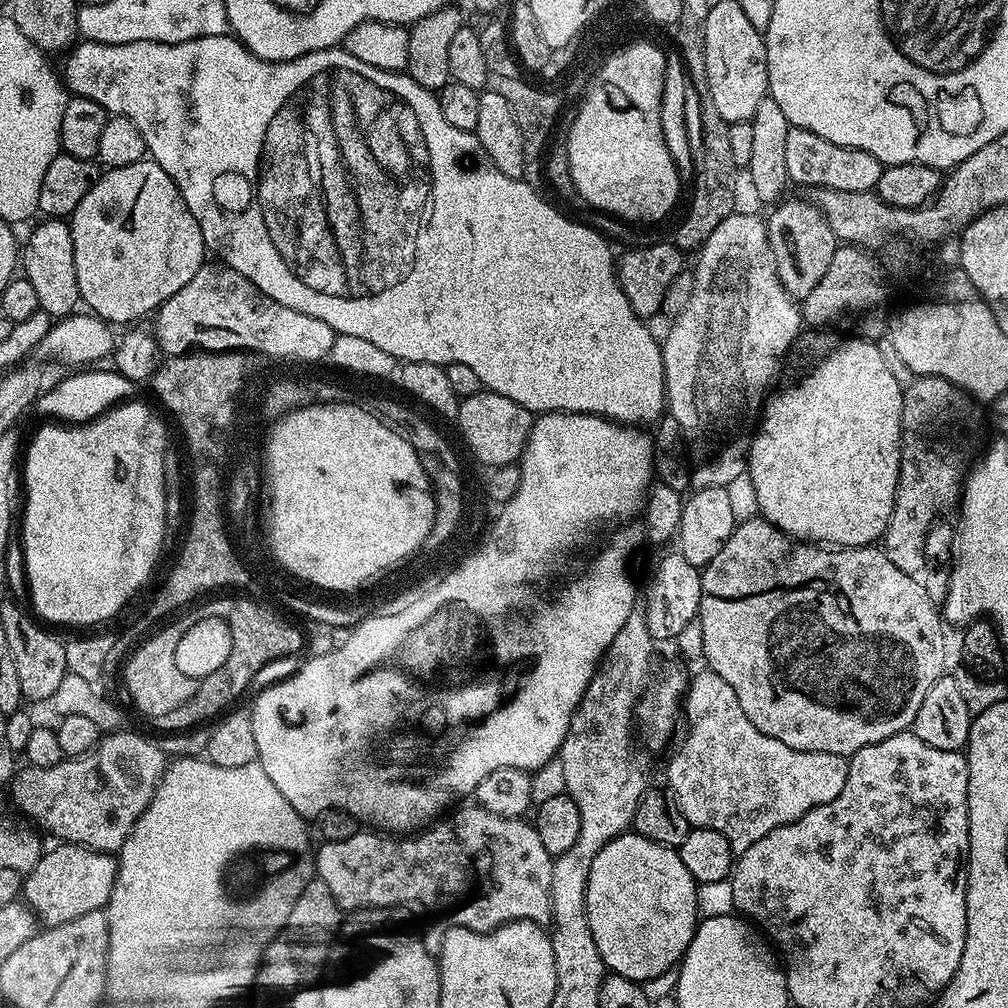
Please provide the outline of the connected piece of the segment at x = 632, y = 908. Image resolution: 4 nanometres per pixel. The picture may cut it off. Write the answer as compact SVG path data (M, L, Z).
M631 830L625 832L623 836L614 838L606 846L602 846L602 850L598 850L598 858L594 858L594 866L590 866L590 874L586 882L586 918L590 922L590 934L594 934L594 946L598 946L598 954L602 954L605 969L611 975L630 978L637 982L656 980L659 976L666 975L673 967L672 972L681 963L691 940L695 936L698 925L696 914L697 887L695 878L690 874L690 870L686 870L686 865L683 864L677 849L667 848L664 844L654 842L650 838L642 838L637 832Z

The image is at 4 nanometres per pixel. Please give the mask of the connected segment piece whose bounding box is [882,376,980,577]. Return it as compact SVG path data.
M917 376L904 388L904 405L900 419L900 481L894 494L894 510L882 537L884 553L906 574L919 577L926 562L926 534L937 519L957 507L964 490L964 477L968 475L976 452L976 439L980 436L978 405L968 393L937 376Z

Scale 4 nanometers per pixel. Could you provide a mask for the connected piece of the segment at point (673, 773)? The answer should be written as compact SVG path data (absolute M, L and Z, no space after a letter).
M711 670L703 671L693 680L691 677L686 684L682 716L686 724L688 720L688 729L684 737L683 732L679 737L680 745L678 740L671 749L666 788L678 802L682 814L686 814L691 827L718 830L718 834L730 842L733 853L739 854L750 850L758 838L766 838L770 830L778 830L778 826L786 826L802 818L802 814L826 802L834 802L834 798L842 794L842 786L846 786L848 760L838 754L794 750L786 746L786 742L778 742L778 738L762 734L762 730L758 730L758 726L746 718L742 706L738 706L738 698L734 698L732 687Z

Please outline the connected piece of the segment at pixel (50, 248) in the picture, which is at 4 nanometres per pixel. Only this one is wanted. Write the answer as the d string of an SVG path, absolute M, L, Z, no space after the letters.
M44 218L22 244L22 274L34 286L40 311L53 318L73 315L81 307L78 274L74 274L74 238L69 221L64 218Z

